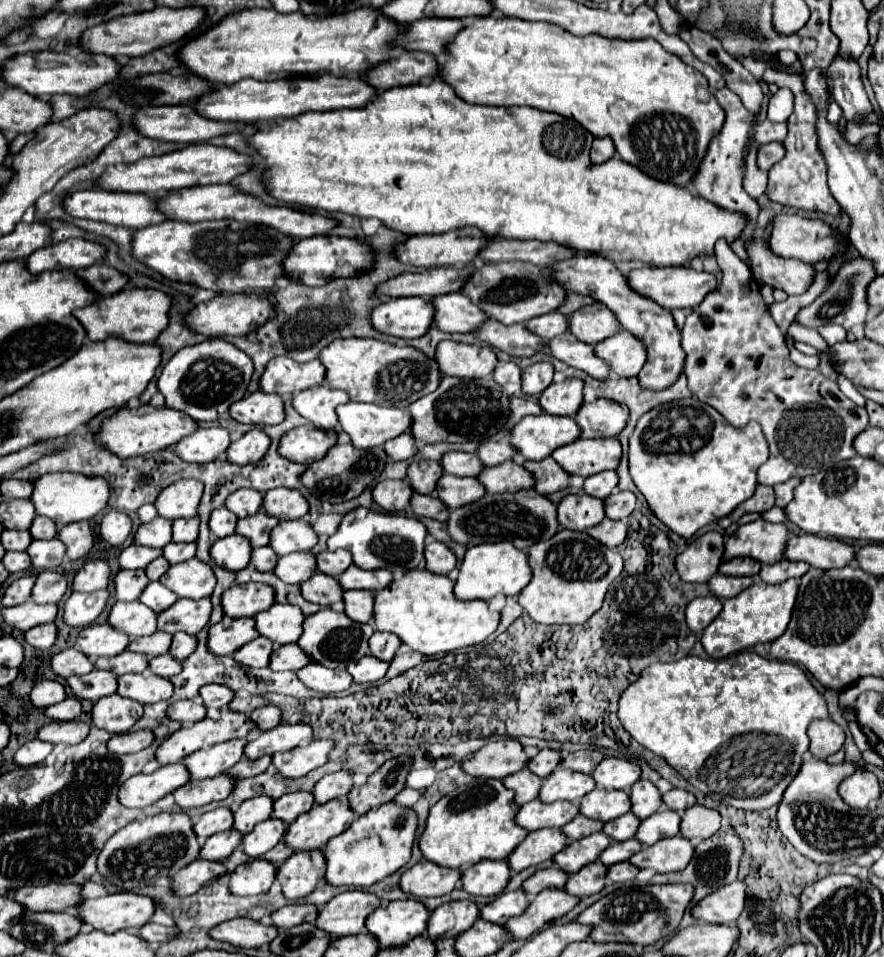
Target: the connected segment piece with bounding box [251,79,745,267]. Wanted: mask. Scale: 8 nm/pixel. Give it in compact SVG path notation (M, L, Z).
M433 79L429 83L417 83L407 87L397 87L379 93L379 97L369 103L363 109L339 109L339 111L325 111L325 113L303 113L291 119L281 119L275 123L265 125L251 137L251 145L271 163L267 169L265 183L271 189L271 195L277 197L283 203L295 203L295 205L307 205L315 209L325 211L341 211L357 217L377 217L387 227L397 229L407 235L423 235L423 233L445 233L459 227L479 227L485 235L495 239L537 239L537 241L557 241L561 245L573 245L581 251L595 251L599 255L605 255L607 259L619 263L619 261L631 261L639 259L643 263L653 263L661 267L669 265L683 265L695 257L711 255L713 245L719 237L725 237L729 243L741 233L745 225L745 217L739 213L729 213L725 209L717 209L703 197L691 197L687 189L675 189L675 185L665 185L661 181L653 181L651 177L645 177L639 169L633 169L633 165L625 163L622 159L614 156L605 163L593 165L589 161L589 149L591 149L593 135L583 129L577 121L565 119L557 113L547 113L533 107L483 107L483 105L471 105L455 95L449 83Z

